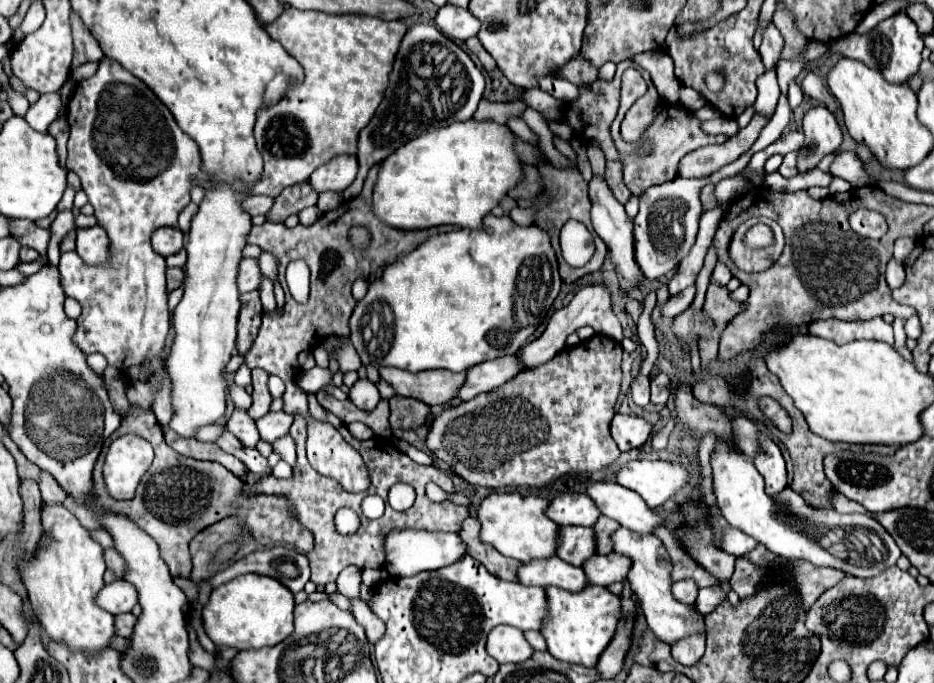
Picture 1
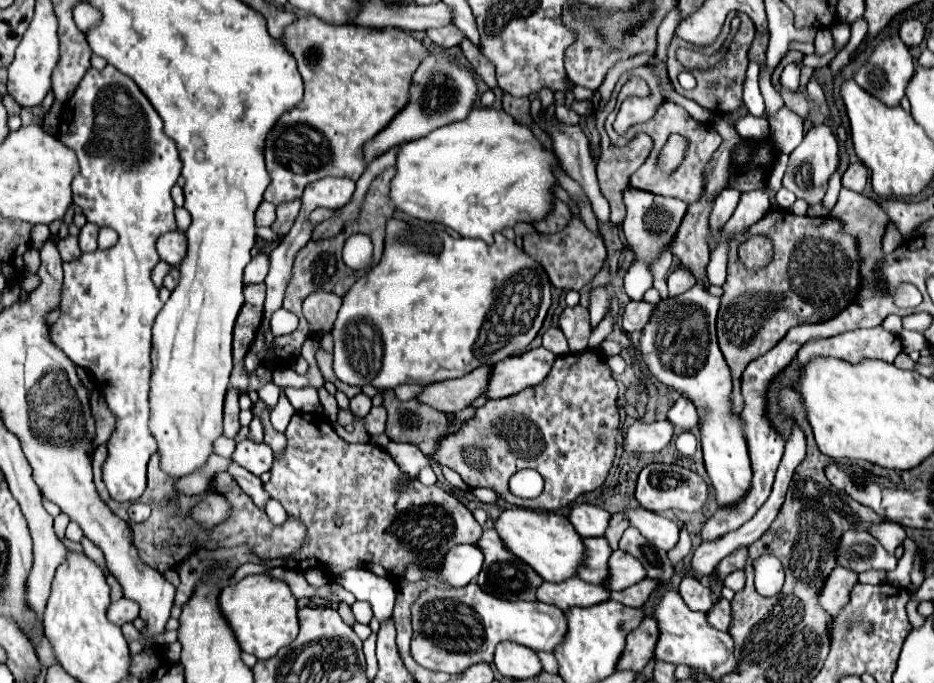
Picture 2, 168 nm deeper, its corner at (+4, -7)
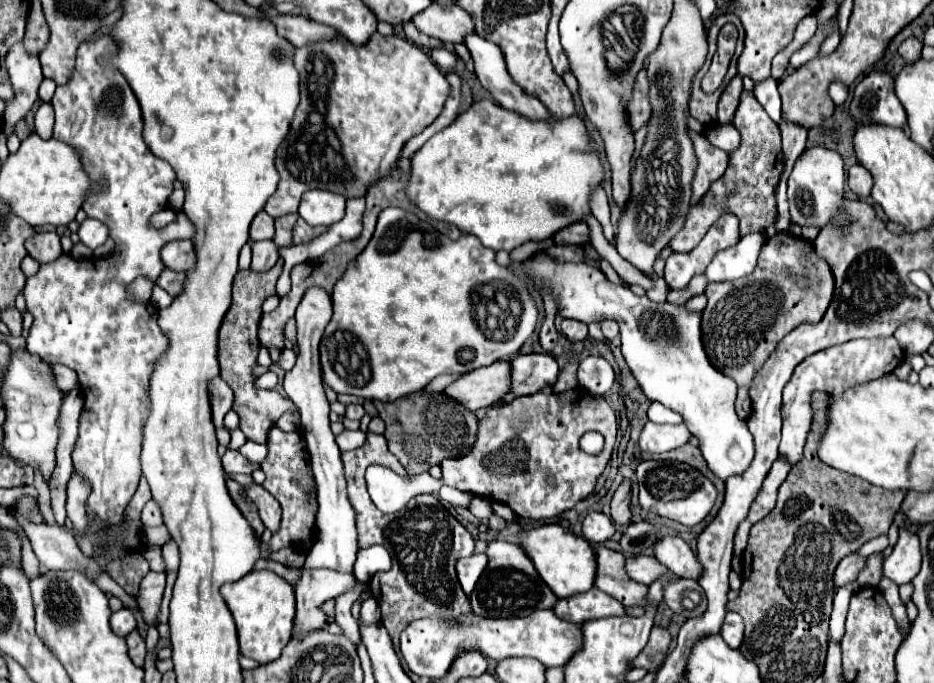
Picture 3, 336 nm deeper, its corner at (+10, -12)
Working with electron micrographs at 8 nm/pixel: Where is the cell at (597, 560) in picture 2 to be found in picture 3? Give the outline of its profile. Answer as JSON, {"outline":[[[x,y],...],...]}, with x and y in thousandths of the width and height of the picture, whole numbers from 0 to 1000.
{"outline":[[[648,799],[637,802],[639,849],[637,858],[661,876],[669,887],[693,887],[693,858],[676,849],[669,837],[669,814]]]}

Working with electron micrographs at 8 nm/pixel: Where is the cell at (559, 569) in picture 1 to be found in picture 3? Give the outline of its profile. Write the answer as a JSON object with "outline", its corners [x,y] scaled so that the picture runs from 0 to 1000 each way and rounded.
{"outline":[[[637,858],[631,867],[599,878],[592,893],[599,905],[613,914],[626,914],[628,908],[652,902],[669,902],[669,887]]]}

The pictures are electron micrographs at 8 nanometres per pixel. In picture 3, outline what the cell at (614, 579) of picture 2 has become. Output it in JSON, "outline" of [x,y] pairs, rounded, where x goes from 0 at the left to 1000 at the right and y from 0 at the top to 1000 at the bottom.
{"outline":[[[691,811],[671,817],[669,835],[671,835],[671,840],[673,840],[678,849],[682,849],[682,852],[686,852],[686,855],[693,855],[693,858],[699,855],[703,846],[708,846],[710,840],[716,837],[701,814],[691,814]]]}

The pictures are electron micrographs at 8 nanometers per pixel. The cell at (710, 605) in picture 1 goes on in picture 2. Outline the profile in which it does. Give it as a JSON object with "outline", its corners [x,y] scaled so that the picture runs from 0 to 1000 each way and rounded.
{"outline":[[[770,874],[766,880],[766,886],[757,895],[757,909],[759,909],[759,915],[763,915],[770,924],[778,924],[781,912],[783,912],[783,889],[781,889],[781,880],[774,877],[774,874]]]}

